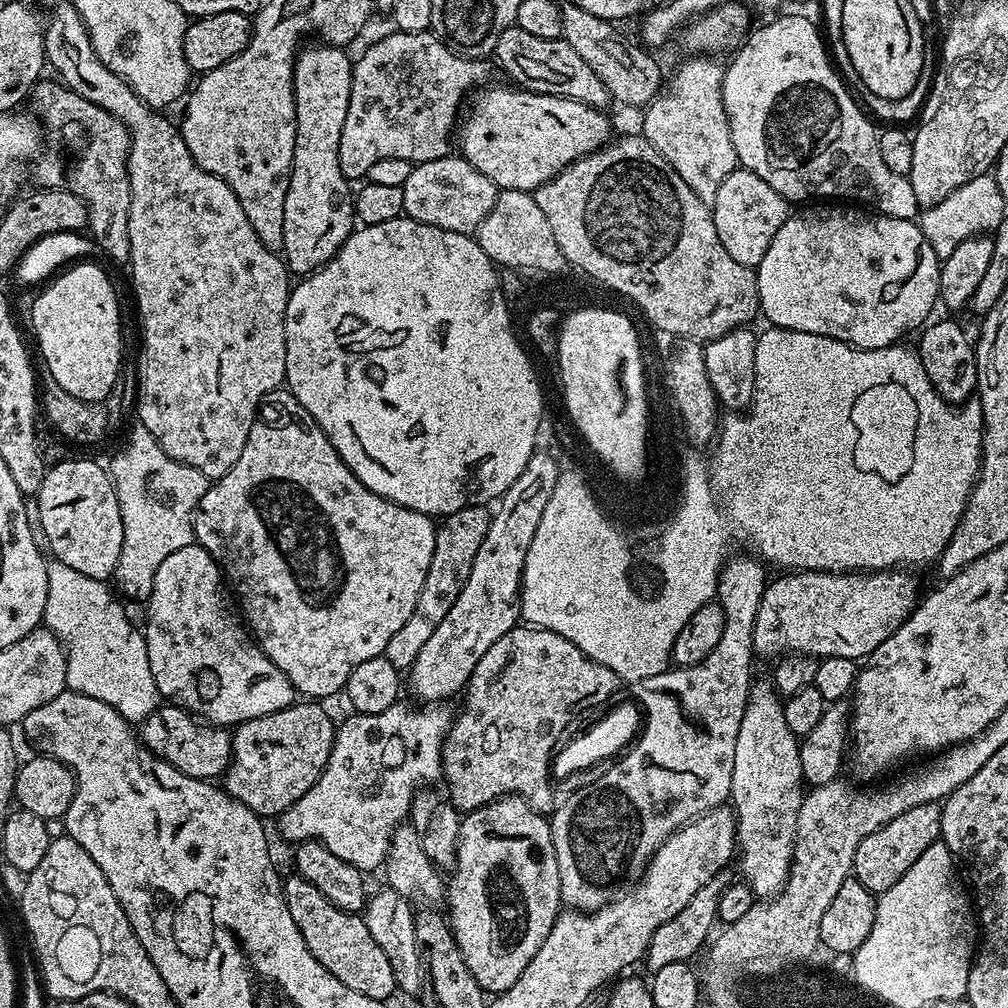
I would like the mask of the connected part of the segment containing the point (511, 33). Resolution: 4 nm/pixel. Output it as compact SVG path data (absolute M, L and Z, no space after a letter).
M518 27L502 30L498 38L498 46L494 53L494 60L500 63L500 68L509 76L513 85L529 92L541 92L551 96L570 98L574 102L582 102L591 108L607 109L610 97L606 86L602 86L602 78L586 66L586 62L574 51L574 46L561 43L550 46L546 38L538 38Z

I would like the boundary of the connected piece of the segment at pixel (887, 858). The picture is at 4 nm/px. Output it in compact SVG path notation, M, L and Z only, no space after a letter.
M939 803L914 806L906 810L906 814L898 814L898 818L874 830L874 834L862 838L852 863L851 875L854 879L862 882L862 886L873 894L890 890L890 886L894 886L894 882L898 882L898 878L902 878L902 874L918 862L918 858L922 858L926 846L940 840L940 810Z

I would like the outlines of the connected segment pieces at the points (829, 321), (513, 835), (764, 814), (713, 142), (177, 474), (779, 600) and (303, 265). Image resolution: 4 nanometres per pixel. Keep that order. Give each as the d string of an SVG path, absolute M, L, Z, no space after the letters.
M856 206L840 207L844 208L812 208L809 212L798 213L797 216L796 213L789 215L782 230L774 234L774 242L770 242L770 250L766 250L766 258L762 258L759 268L755 269L760 311L763 319L768 319L767 323L774 328L789 328L806 334L818 334L840 340L843 344L851 344L854 348L888 348L897 343L901 339L899 336L906 335L911 328L919 329L929 319L927 316L931 314L932 307L937 307L940 295L941 261L934 254L934 250L930 250L930 242L926 242L916 220L890 218L873 214L868 210L861 210Z
M501 796L498 800L491 800L486 806L475 808L467 813L460 822L460 837L458 838L458 850L456 851L456 867L451 869L450 879L446 884L446 911L447 919L452 926L452 933L458 942L458 950L462 950L462 958L474 974L478 986L488 994L499 994L505 992L526 970L526 966L538 954L542 942L546 942L546 934L554 926L557 916L562 911L562 901L560 899L560 879L558 878L558 858L554 854L554 842L552 841L552 826L549 817L543 812L536 812L520 796Z
M757 679L748 693L748 705L742 714L742 726L738 726L738 742L734 742L734 778L732 779L732 794L730 807L736 818L736 842L738 845L738 860L740 856L740 872L743 883L752 888L753 897L771 898L777 892L781 892L784 884L788 881L788 871L792 869L792 855L796 844L796 827L798 826L798 810L804 801L806 785L802 774L802 762L800 761L800 740L792 733L790 726L786 726L786 714L781 697L774 691L773 685L767 679Z
M703 54L693 55L667 81L660 95L643 109L645 140L674 166L678 178L711 206L722 182L738 167L734 142L722 102L724 68L721 61Z
M136 426L129 434L124 449L113 458L112 468L110 464L110 475L122 514L122 554L118 554L115 587L121 597L144 602L154 590L158 566L174 550L193 543L192 515L210 481L194 466L170 458L143 426Z
M792 570L787 574L780 574L776 581L769 583L762 594L762 602L758 606L758 618L754 618L754 646L753 653L757 657L772 656L779 658L785 654L799 654L801 656L815 656L823 658L826 656L837 656L838 658L850 658L860 662L870 655L886 638L902 626L902 622L908 620L908 615L914 611L918 603L916 596L916 580L911 576L908 570L885 570L883 572L806 572L803 570Z
M316 42L313 48L299 49L294 66L296 133L286 210L282 210L282 259L289 273L296 275L297 272L300 278L329 264L357 223L354 188L342 174L338 162L338 142L342 142L342 126L346 126L354 63L353 57L348 57L344 51L340 46Z

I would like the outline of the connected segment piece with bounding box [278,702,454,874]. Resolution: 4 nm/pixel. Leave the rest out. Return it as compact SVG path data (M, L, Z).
M424 702L419 706L415 703L412 703L413 705L404 703L394 703L386 710L382 710L382 714L352 714L349 720L339 721L336 729L336 741L332 744L332 753L326 762L324 773L318 778L318 782L314 782L314 786L310 786L310 790L306 790L306 794L302 794L302 798L298 798L298 802L294 802L294 806L287 808L278 817L280 832L286 839L292 840L291 842L316 840L319 844L325 844L332 854L338 854L338 858L342 858L342 862L350 862L350 866L354 866L359 872L365 874L371 874L375 868L377 871L383 865L384 861L388 859L388 848L392 845L393 834L401 824L409 819L412 811L412 799L415 798L418 789L421 786L435 785L437 783L435 780L441 779L442 746L454 719L453 709L448 709L449 705L444 702Z

